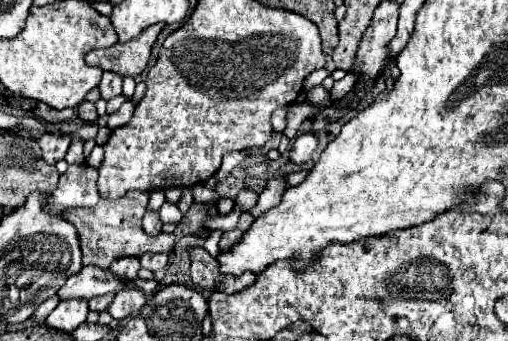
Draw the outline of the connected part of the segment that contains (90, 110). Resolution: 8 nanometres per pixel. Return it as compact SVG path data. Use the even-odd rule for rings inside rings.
M82 102L78 106L78 118L84 122L96 122L98 114L96 114L96 106L92 102Z

